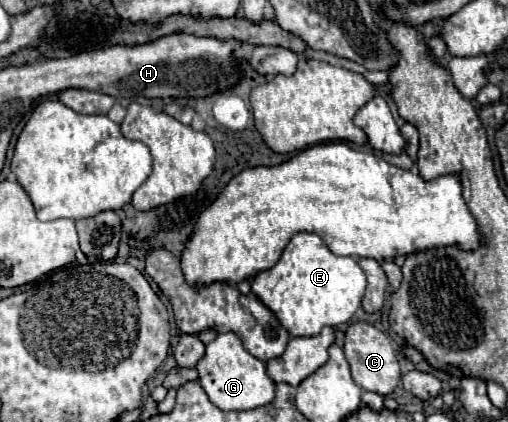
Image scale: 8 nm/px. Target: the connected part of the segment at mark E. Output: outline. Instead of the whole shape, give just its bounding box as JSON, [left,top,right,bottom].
[251,233,367,337]

